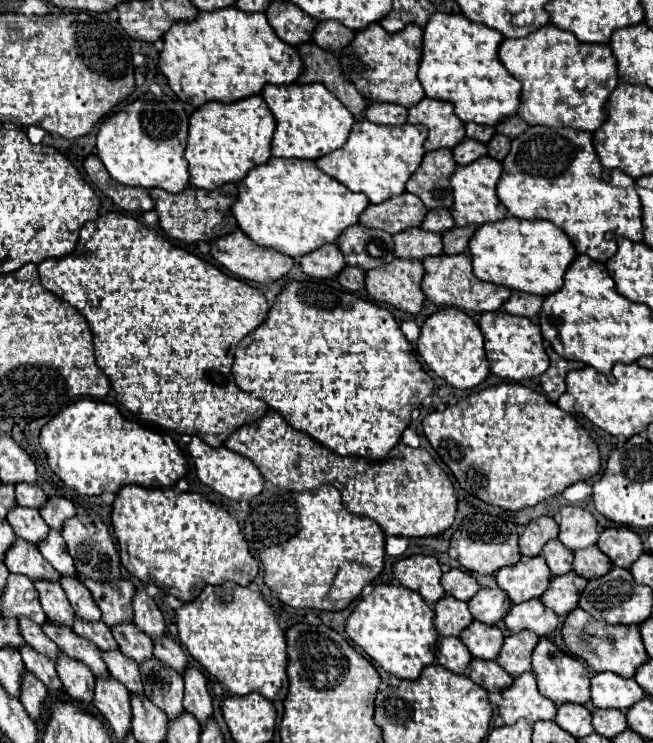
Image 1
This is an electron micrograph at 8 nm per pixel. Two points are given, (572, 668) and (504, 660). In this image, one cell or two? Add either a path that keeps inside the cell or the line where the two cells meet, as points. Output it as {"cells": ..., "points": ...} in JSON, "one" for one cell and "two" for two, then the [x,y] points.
{"cells":"two","points":[[532,672],[531,656],[534,652],[534,649],[536,648],[537,642],[539,641],[539,637]]}

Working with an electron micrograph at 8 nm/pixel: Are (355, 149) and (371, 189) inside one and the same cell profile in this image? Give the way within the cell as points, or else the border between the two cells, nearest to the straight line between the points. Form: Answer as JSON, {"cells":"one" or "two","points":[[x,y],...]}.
{"cells":"one","points":[[367,169]]}

